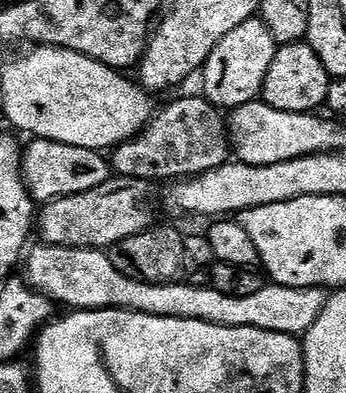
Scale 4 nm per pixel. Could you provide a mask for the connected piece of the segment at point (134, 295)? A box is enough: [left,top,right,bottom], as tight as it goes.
[25,243,328,338]

